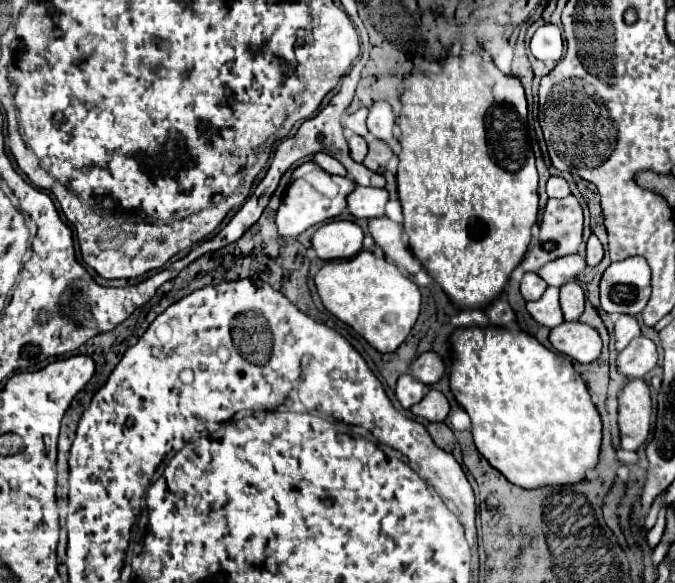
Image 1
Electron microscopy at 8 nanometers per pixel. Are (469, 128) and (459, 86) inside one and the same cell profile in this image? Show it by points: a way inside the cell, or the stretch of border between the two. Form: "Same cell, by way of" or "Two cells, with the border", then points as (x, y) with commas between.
Same cell, by way of (466, 107)

